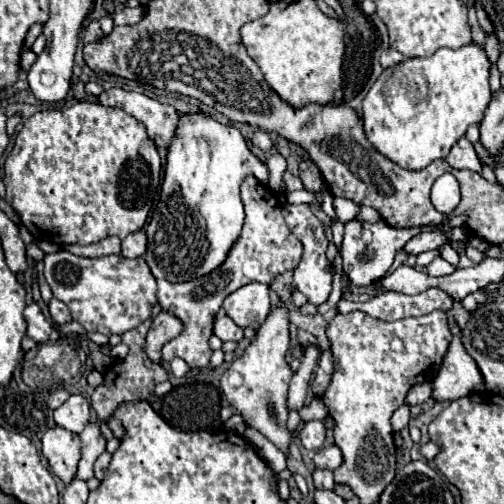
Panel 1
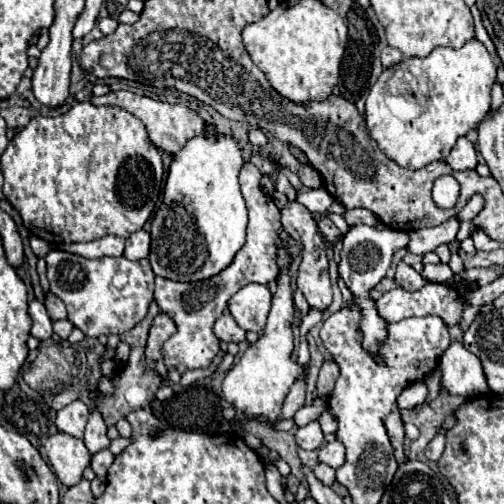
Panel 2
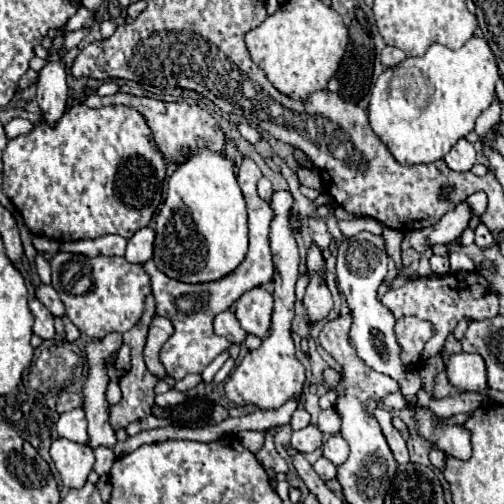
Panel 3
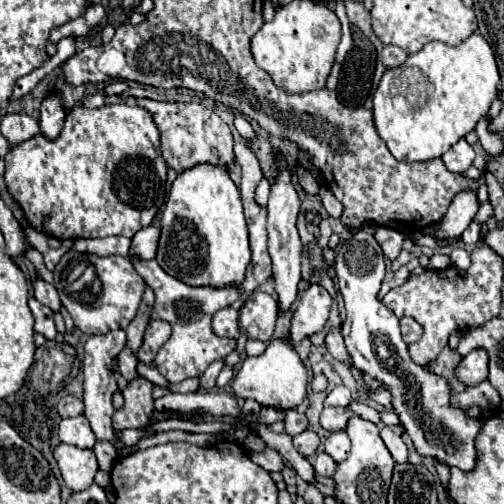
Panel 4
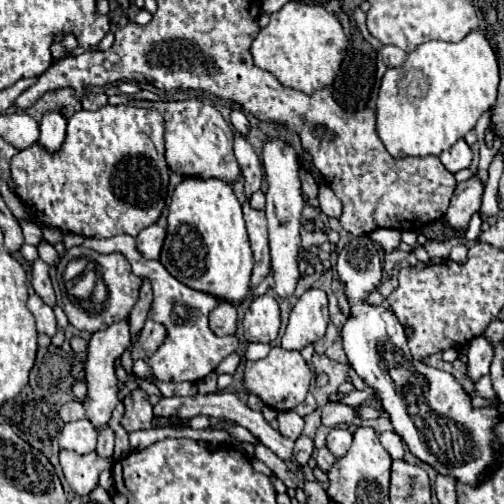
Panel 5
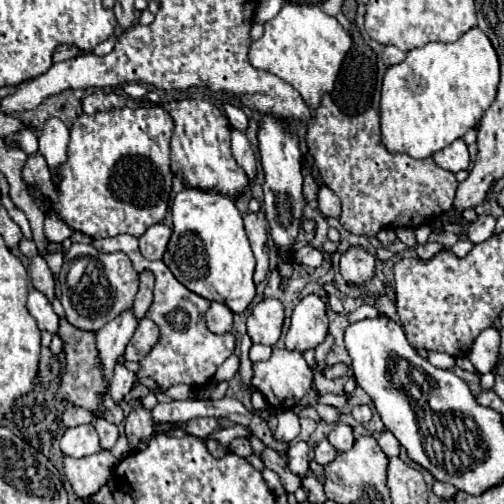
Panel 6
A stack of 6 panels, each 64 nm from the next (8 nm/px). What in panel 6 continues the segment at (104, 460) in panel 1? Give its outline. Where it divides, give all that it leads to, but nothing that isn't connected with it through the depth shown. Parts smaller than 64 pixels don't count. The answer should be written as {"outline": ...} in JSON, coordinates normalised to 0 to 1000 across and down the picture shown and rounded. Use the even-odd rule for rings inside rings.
{"outline":[[[190,829],[187,833],[187,849],[190,849],[194,865],[198,865],[198,885],[206,893],[218,893],[230,881],[234,865],[238,865],[234,845],[222,841],[222,837],[214,837],[214,833],[206,833],[206,829]]]}

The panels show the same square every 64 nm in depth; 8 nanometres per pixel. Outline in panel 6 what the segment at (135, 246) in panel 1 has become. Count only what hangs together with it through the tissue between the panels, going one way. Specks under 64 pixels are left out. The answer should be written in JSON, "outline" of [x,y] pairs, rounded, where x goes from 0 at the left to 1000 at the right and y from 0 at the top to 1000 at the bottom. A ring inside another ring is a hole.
{"outline":[[[329,444],[298,448],[286,468],[278,468],[278,500],[294,516],[321,516],[333,476],[341,468],[341,452]]]}

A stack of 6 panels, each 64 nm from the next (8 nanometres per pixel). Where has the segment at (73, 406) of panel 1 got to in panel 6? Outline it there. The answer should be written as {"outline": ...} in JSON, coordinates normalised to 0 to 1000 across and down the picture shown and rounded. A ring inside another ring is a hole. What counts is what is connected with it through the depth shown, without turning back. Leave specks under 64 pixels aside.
{"outline":[[[183,841],[135,849],[119,873],[119,893],[127,905],[147,905],[147,909],[167,909],[202,897],[194,861]]]}

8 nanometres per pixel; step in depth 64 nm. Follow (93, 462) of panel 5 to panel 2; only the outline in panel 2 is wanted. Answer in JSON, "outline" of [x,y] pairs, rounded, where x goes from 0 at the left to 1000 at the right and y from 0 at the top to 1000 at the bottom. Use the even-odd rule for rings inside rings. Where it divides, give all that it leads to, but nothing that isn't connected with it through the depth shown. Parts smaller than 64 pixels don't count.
{"outline":[[[123,857],[99,865],[87,889],[107,940],[127,964],[155,960],[163,952],[167,929],[175,929],[183,917],[183,901],[171,893],[167,877]]]}

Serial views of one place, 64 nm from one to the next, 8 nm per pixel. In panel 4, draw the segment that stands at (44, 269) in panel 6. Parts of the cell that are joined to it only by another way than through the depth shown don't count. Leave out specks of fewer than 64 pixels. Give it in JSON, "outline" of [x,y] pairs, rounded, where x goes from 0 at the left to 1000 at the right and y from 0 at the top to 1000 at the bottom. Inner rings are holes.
{"outline":[[[79,548],[67,556],[67,587],[75,591],[75,599],[83,599],[87,607],[95,607],[99,615],[119,615],[119,591],[115,591],[115,579],[103,563],[87,560]]]}

